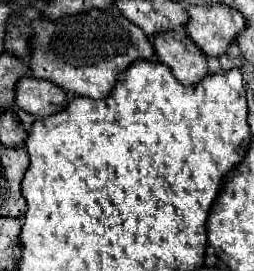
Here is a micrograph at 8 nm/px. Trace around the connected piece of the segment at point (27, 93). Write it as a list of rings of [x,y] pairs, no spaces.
[[[25,76],[17,84],[17,106],[35,118],[45,118],[61,112],[69,104],[69,96],[65,90],[55,86],[49,80],[39,80],[33,76]]]

